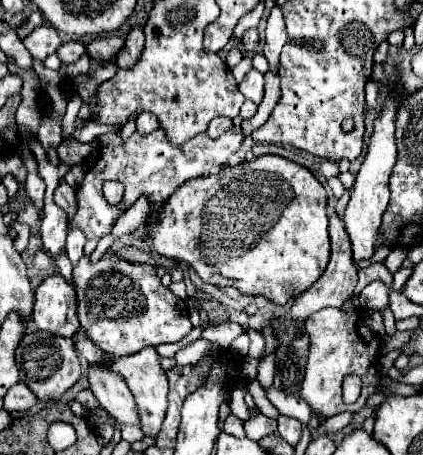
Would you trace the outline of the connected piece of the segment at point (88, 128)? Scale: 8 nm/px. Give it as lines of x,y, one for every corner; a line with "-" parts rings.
90,120
83,126
83,128
77,128
75,130
73,138
79,140
79,142
93,142
93,140
97,140
97,138
109,134
109,132
119,134
119,128
115,128
115,126
107,126
107,124
99,124
99,122

